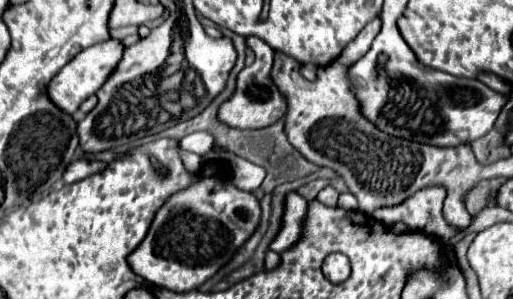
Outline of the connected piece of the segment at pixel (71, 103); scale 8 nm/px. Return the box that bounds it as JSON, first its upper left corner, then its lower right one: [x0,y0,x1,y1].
[49,39,125,115]

